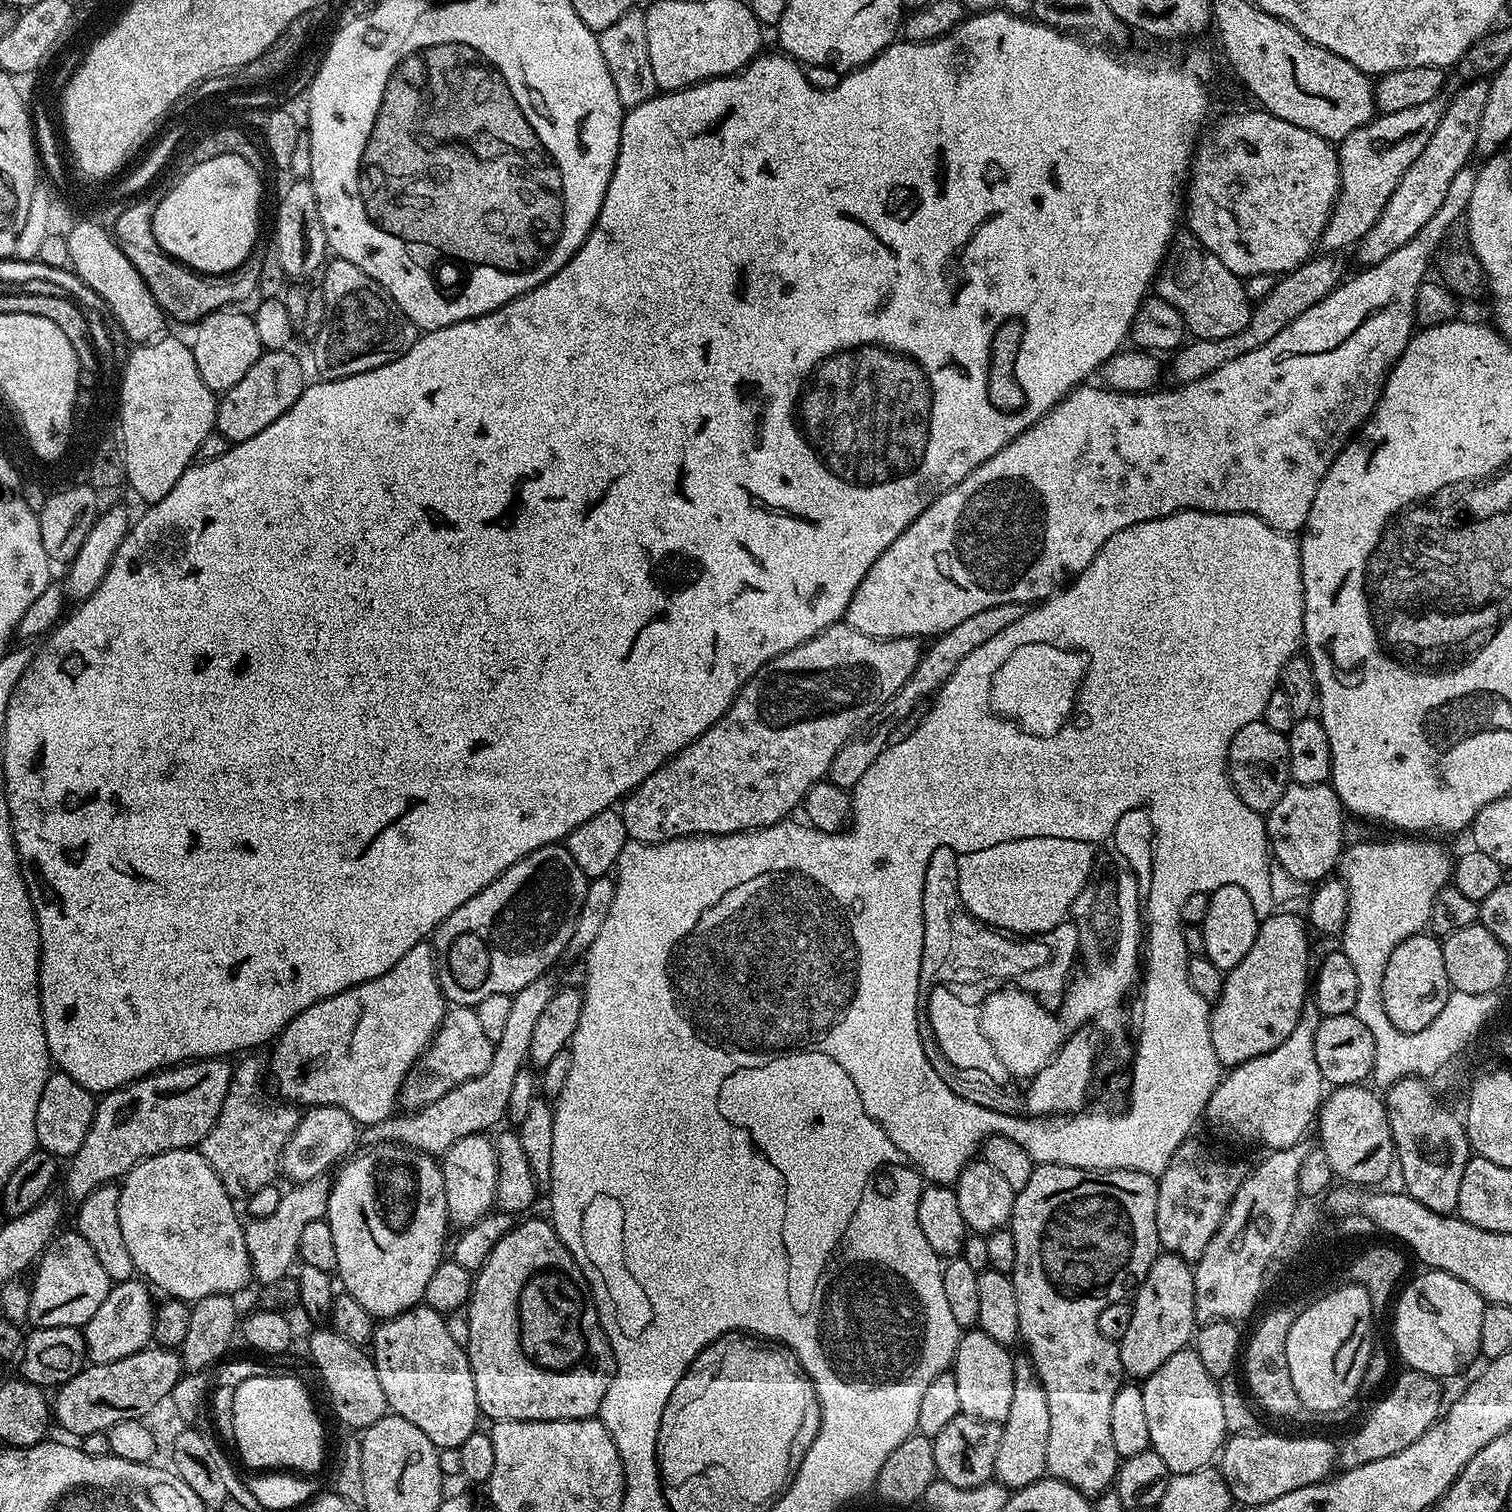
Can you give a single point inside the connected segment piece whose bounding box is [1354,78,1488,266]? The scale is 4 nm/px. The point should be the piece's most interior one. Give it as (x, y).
(1423, 188)

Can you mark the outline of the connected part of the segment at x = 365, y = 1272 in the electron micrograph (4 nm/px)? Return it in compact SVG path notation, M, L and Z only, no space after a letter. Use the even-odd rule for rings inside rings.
M374 1144L363 1149L365 1152L357 1151L351 1158L345 1159L335 1169L336 1176L331 1177L332 1189L330 1190L330 1202L328 1203L328 1215L326 1217L330 1226L330 1234L334 1234L334 1254L336 1255L336 1272L338 1280L344 1283L343 1291L354 1297L374 1318L387 1318L397 1316L403 1312L409 1312L411 1308L417 1307L423 1301L426 1294L426 1285L434 1270L445 1259L446 1244L444 1239L448 1236L450 1221L446 1210L446 1186L444 1185L444 1169L438 1163L437 1157L428 1156L413 1148L407 1148L401 1144Z

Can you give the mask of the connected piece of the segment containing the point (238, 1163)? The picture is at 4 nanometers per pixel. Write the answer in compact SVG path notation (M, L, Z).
M248 1054L232 1070L232 1081L228 1096L216 1119L216 1125L202 1138L198 1151L218 1174L226 1186L229 1196L247 1198L254 1190L273 1183L280 1172L280 1159L284 1153L284 1143L294 1134L302 1112L297 1105L283 1099L268 1101L264 1097L264 1076L266 1080L266 1060L260 1054Z

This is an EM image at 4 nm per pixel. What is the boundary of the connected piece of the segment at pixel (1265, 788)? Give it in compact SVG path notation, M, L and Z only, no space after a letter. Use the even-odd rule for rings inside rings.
M1263 719L1250 722L1234 734L1233 741L1230 742L1228 756L1228 777L1232 779L1234 790L1250 810L1266 814L1282 798L1282 794L1287 790L1290 783L1290 762L1288 761L1288 737L1278 730L1270 730L1270 726L1264 724Z

